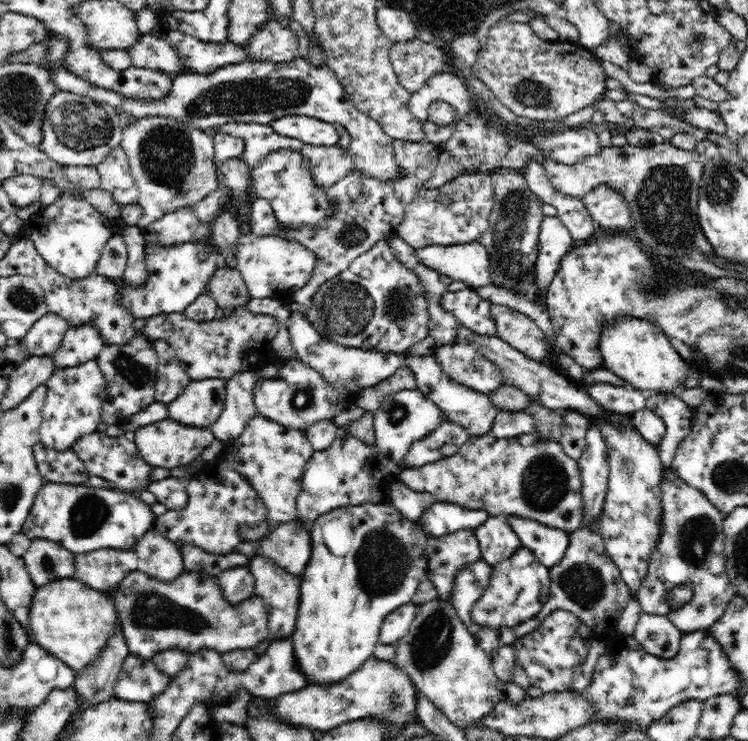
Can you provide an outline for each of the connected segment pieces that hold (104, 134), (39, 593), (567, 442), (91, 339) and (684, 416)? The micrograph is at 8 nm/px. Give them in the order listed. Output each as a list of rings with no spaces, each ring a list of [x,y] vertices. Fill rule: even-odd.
[[[56,90],[44,111],[39,149],[59,165],[96,167],[106,158],[110,150],[121,146],[124,122],[116,113],[116,109],[109,104]]]
[[[58,579],[37,587],[30,604],[29,632],[32,642],[57,656],[74,672],[94,664],[118,623],[112,595],[94,589],[79,579]]]
[[[577,411],[563,412],[562,437],[559,444],[570,458],[579,459],[583,452],[588,428],[594,426],[593,418],[584,417]]]
[[[90,323],[71,326],[64,335],[62,344],[50,357],[56,369],[73,367],[96,359],[106,344],[98,329]]]
[[[647,394],[646,409],[660,417],[666,425],[666,436],[657,445],[662,465],[671,467],[678,444],[692,430],[694,410],[676,394]]]

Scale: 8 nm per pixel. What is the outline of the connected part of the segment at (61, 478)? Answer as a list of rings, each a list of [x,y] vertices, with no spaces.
[[[39,441],[34,446],[34,458],[44,483],[85,485],[90,478],[84,463],[72,450],[58,452]]]

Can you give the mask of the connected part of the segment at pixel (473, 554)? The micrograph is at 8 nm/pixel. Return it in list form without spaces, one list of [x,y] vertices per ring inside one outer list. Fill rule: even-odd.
[[[471,529],[457,530],[442,538],[427,536],[426,577],[437,590],[437,598],[450,601],[454,578],[466,565],[482,555]]]

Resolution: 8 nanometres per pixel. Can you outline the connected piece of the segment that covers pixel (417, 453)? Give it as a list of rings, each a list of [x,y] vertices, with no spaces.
[[[445,421],[425,440],[418,440],[410,446],[407,466],[420,468],[424,464],[434,463],[452,456],[469,438],[464,427],[454,422]]]

